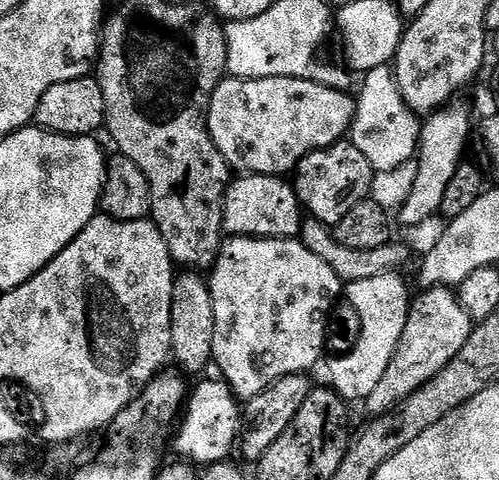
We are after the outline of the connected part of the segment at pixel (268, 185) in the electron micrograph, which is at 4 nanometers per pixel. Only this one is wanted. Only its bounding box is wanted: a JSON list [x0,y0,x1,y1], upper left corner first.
[221,175,303,240]

